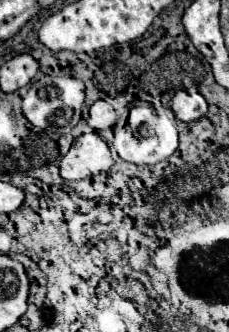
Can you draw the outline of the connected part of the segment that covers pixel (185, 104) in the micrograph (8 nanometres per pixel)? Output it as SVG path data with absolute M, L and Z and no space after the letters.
M178 90L170 102L170 108L178 120L194 122L194 120L207 114L208 103L199 92L192 95L188 94L186 90Z

